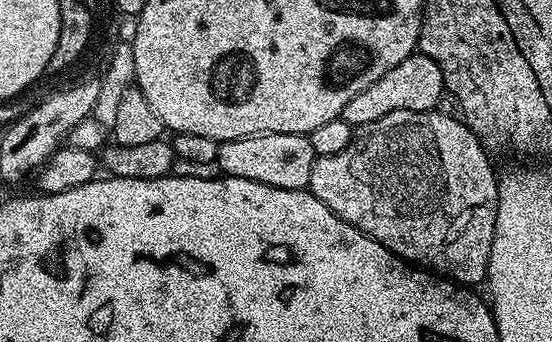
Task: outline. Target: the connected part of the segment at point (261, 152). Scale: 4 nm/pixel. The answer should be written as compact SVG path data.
M267 133L266 135L246 135L243 139L227 139L220 144L215 163L221 166L222 176L243 177L253 175L251 181L279 189L306 190L311 181L314 153L308 135L289 139L291 133Z

